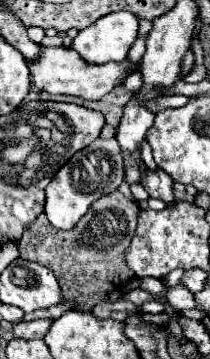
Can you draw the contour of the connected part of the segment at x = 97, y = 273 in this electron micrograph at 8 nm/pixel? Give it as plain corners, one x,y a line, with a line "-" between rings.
113,191
97,199
71,231
57,231
41,213
23,233
19,241
21,259
31,259
49,267
63,289
63,299
75,299
79,309
91,311
105,299
107,291
119,289
131,281
135,273
127,267
125,251
131,245
139,217
139,205
129,201
121,191

